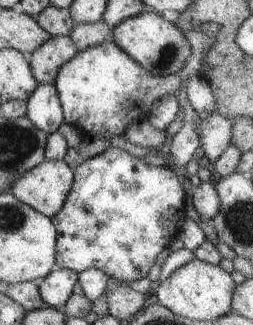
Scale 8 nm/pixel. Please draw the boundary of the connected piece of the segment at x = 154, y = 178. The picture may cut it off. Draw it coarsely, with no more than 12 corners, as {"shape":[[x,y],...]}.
{"shape":[[83,161],[52,218],[55,262],[135,283],[179,234],[169,166]]}

